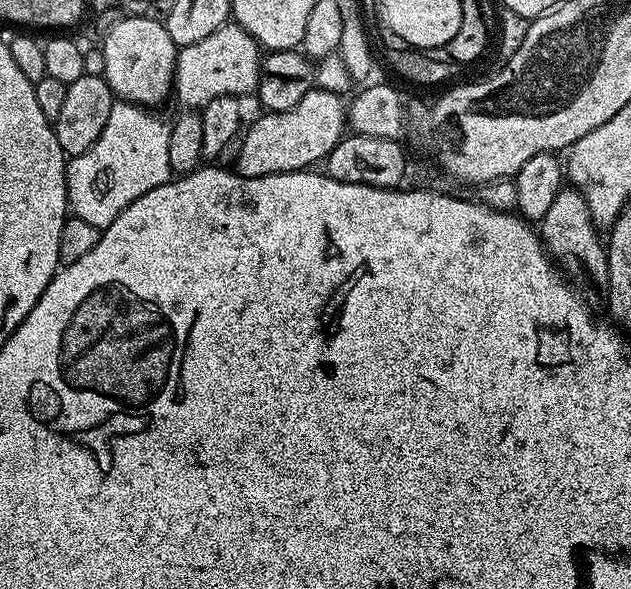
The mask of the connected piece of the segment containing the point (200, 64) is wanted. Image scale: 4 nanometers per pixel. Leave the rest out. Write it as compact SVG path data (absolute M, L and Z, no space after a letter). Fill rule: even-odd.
M227 21L215 29L208 37L202 38L192 45L179 48L176 57L175 98L184 102L188 109L202 109L214 97L235 95L251 96L260 86L262 74L262 48L246 29L242 29L235 21Z

